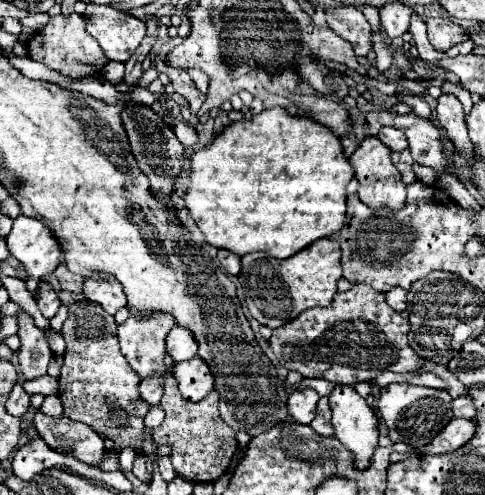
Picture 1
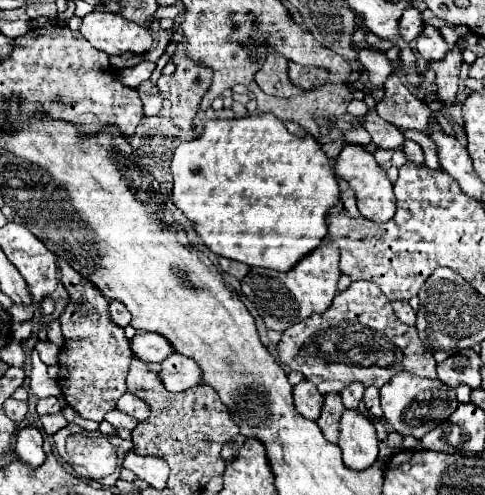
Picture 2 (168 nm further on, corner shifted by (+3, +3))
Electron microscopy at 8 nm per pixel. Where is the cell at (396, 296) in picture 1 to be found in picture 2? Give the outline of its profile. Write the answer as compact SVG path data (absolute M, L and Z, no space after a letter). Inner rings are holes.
M395 301L395 303L393 303L393 311L395 311L395 315L399 317L399 321L403 321L405 325L415 325L417 313L409 307L407 301Z

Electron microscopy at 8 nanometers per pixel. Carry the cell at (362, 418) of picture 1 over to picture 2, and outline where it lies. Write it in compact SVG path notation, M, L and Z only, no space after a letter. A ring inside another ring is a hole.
M345 411L341 417L339 447L343 451L343 463L353 471L363 471L377 461L377 435L375 427L359 411Z

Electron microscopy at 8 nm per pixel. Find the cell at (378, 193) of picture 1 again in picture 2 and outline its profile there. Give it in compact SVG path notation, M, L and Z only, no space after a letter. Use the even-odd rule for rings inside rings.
M345 145L343 151L339 153L339 157L335 159L333 171L345 179L349 183L349 187L353 189L355 197L357 197L357 207L361 211L363 217L377 221L377 223L385 223L395 215L395 195L393 195L393 185L387 179L385 171L377 165L375 157L361 145Z

